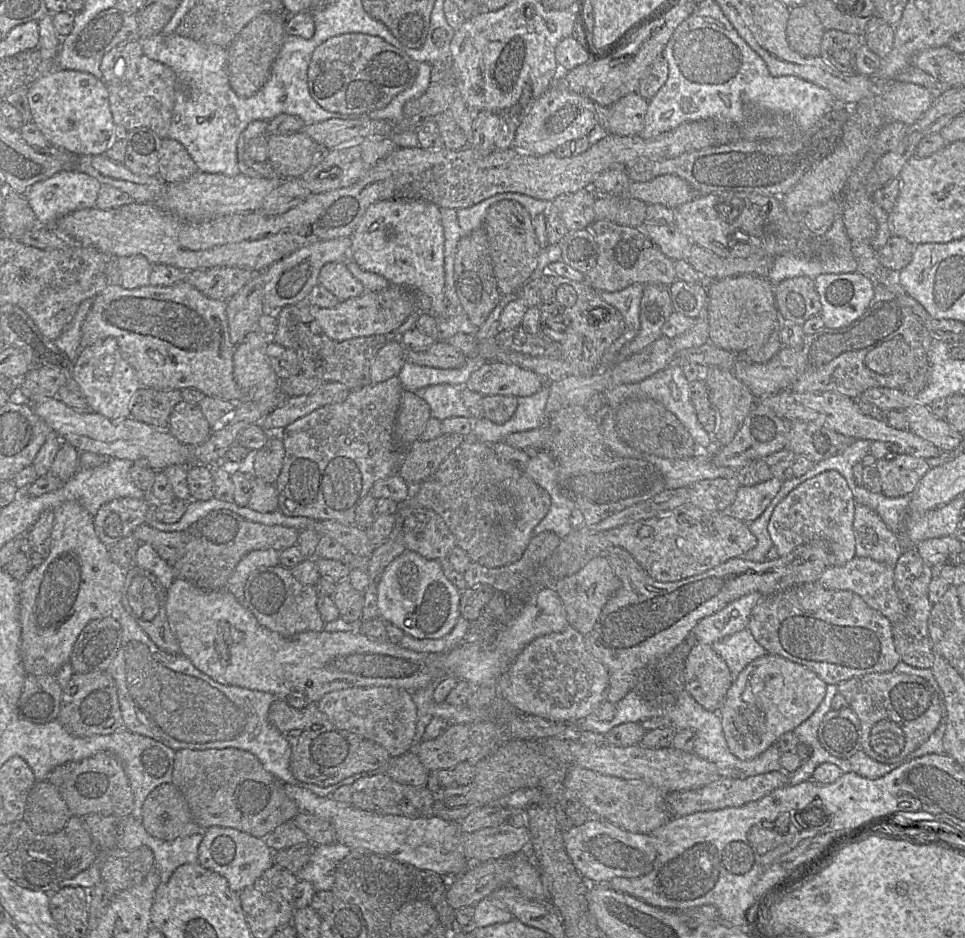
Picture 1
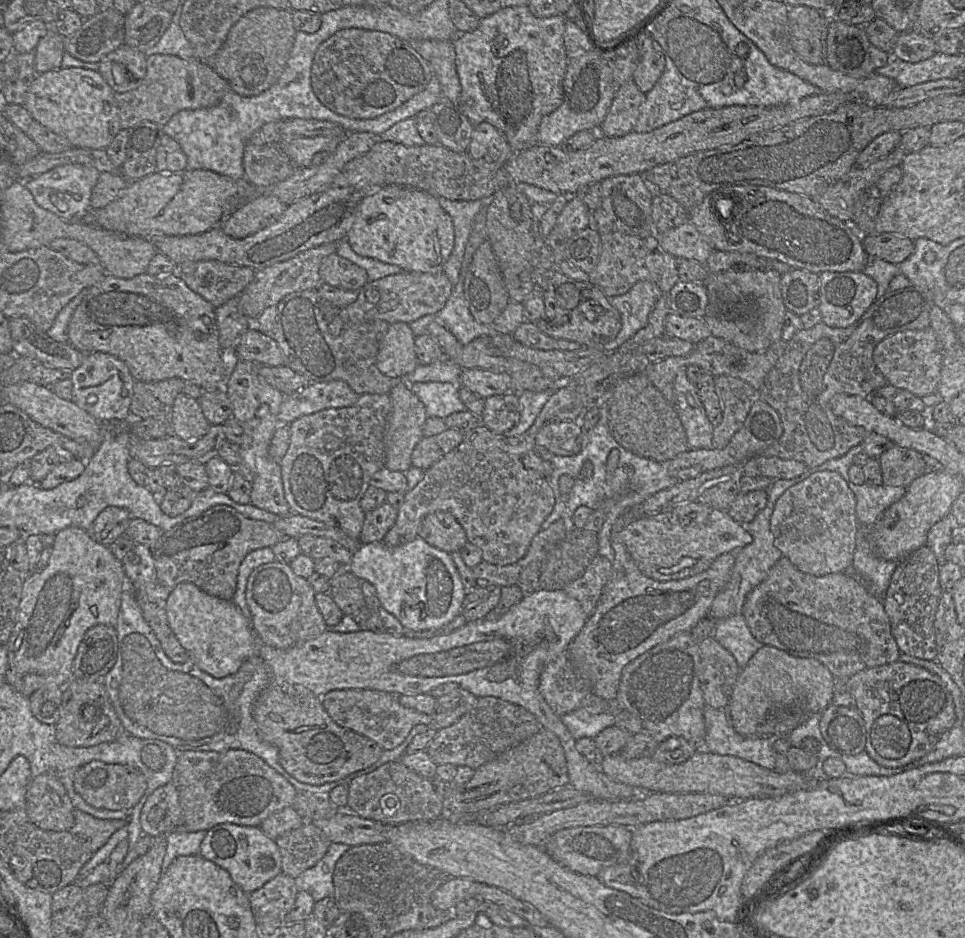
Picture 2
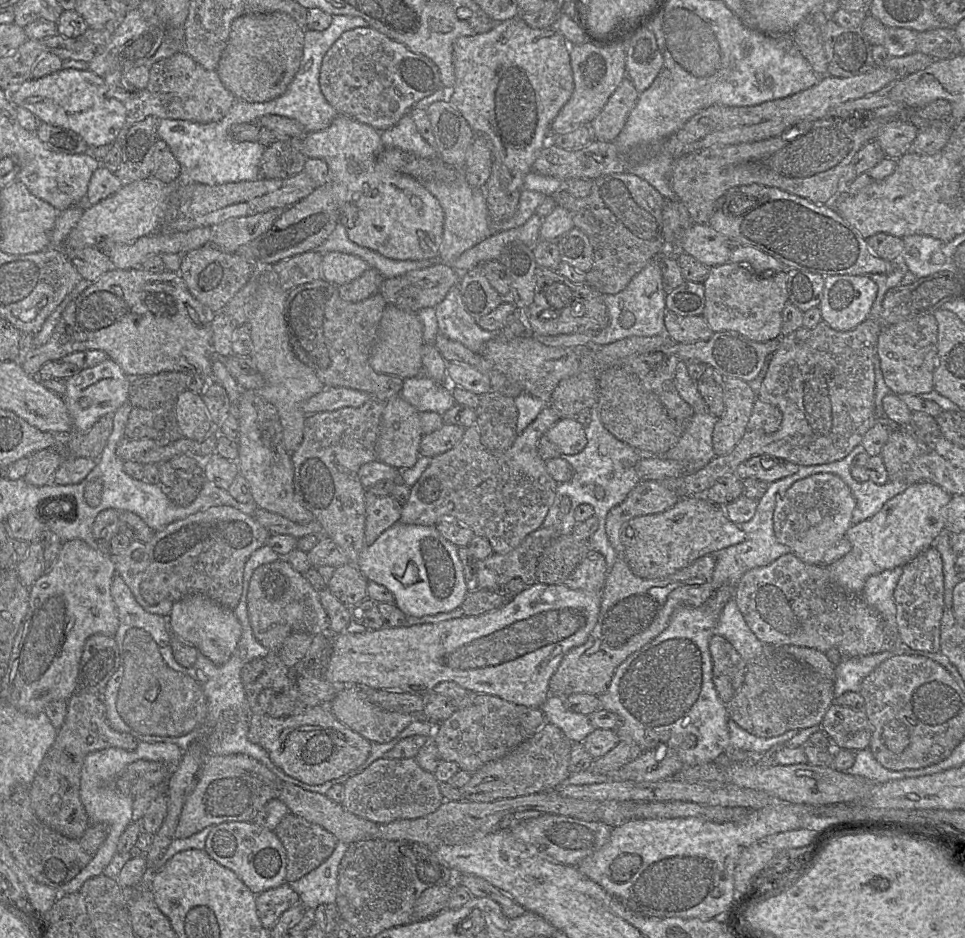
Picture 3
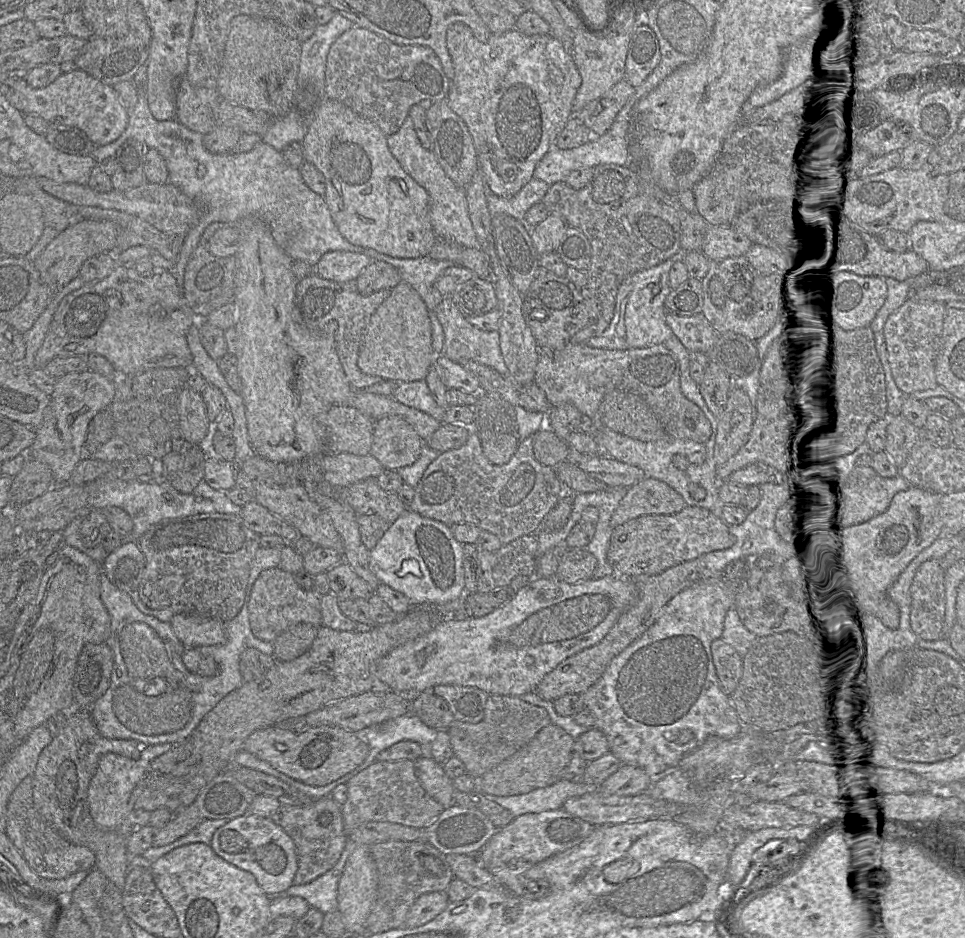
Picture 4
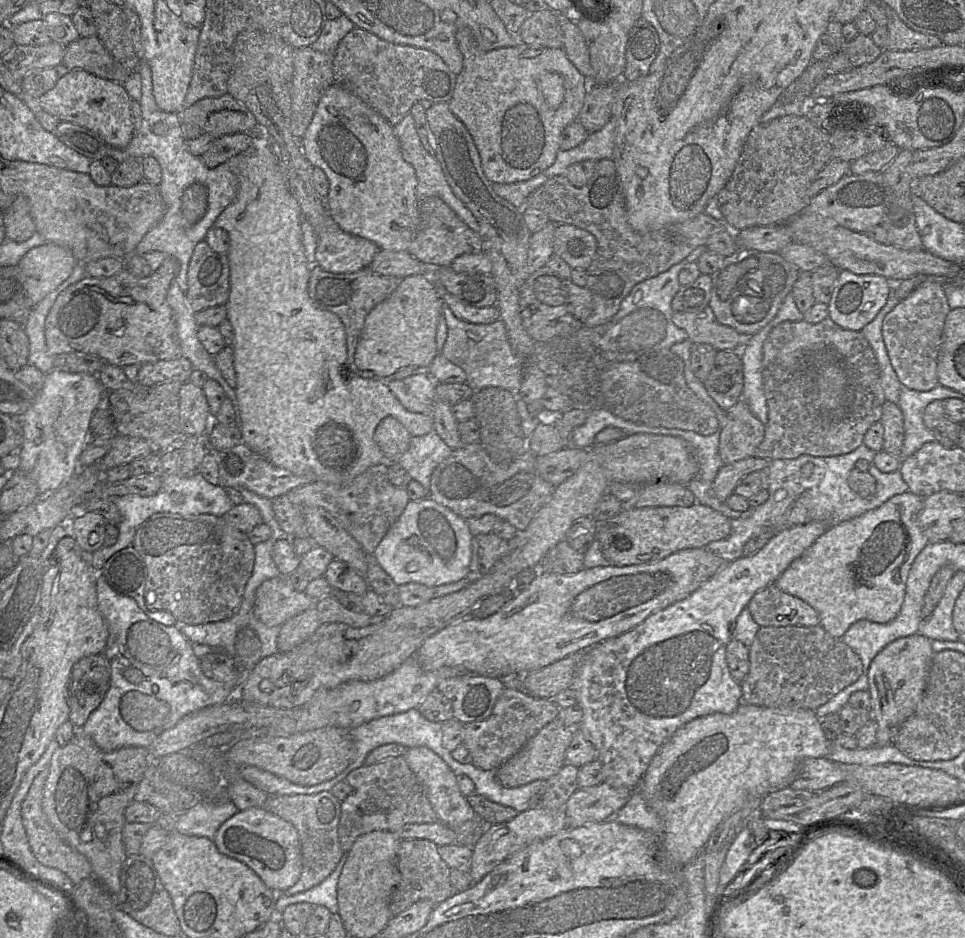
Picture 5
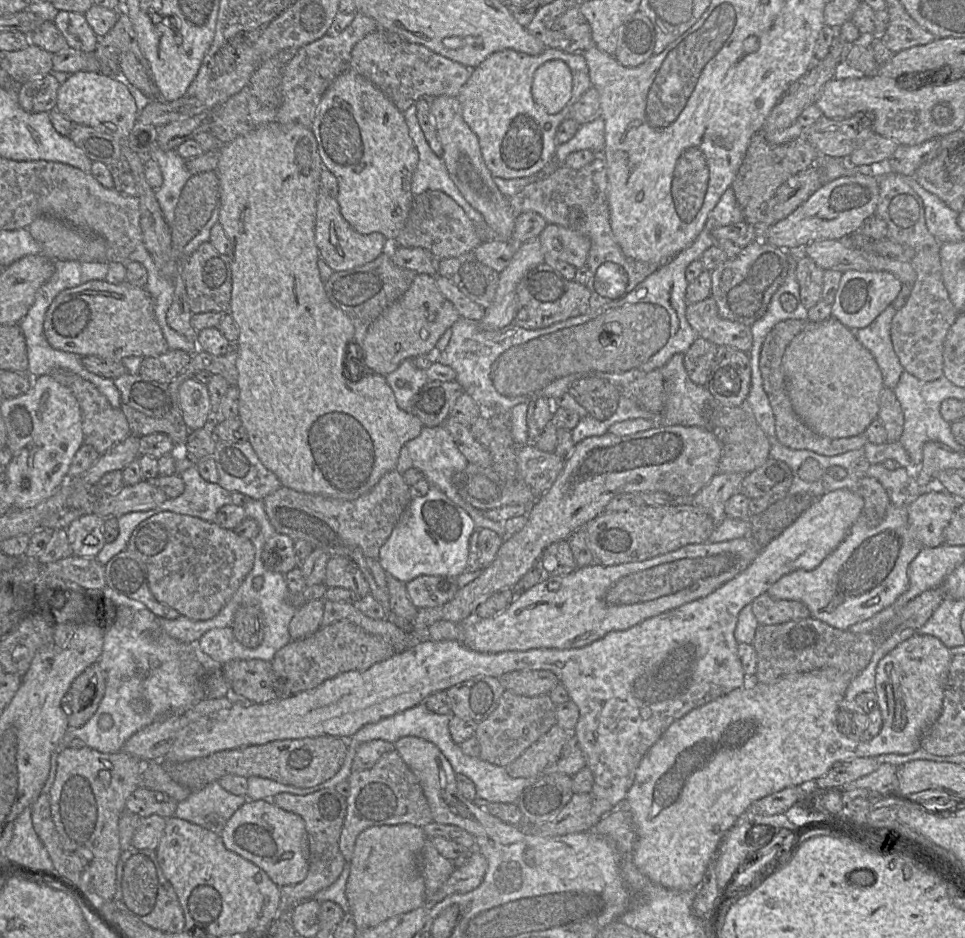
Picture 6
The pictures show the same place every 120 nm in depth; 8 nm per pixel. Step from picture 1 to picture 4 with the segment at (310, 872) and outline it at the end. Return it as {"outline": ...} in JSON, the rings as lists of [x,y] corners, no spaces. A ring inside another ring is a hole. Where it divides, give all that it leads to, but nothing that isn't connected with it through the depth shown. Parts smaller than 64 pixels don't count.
{"outline":[[[347,840],[339,860],[331,870],[307,884],[291,885],[284,895],[302,897],[310,907],[321,911],[323,914],[338,910],[338,883],[352,849],[353,842]]]}

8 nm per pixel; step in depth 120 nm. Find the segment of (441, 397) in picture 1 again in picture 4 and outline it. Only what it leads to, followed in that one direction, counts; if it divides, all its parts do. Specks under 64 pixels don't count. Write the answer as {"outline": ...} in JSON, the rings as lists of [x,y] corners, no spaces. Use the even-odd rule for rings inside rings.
{"outline":[[[425,379],[398,383],[392,397],[406,406],[425,412],[443,422],[445,411],[436,404]]]}

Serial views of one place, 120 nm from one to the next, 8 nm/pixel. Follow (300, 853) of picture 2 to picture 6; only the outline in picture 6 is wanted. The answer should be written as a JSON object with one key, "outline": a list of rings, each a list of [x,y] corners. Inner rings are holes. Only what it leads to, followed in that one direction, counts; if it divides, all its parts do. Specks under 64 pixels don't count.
{"outline":[[[324,788],[304,796],[279,793],[270,802],[287,812],[299,815],[305,822],[308,837],[309,869],[306,877],[297,884],[280,887],[279,916],[288,917],[296,905],[332,885],[343,870],[345,859],[339,848],[339,839],[346,815],[346,798],[335,788]]]}

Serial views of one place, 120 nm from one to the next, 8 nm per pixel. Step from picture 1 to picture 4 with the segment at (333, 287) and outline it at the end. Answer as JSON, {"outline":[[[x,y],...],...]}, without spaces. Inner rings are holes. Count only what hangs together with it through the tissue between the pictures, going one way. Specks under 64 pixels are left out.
{"outline":[[[329,251],[319,259],[314,273],[338,283],[352,282],[371,262],[370,257],[362,253]]]}

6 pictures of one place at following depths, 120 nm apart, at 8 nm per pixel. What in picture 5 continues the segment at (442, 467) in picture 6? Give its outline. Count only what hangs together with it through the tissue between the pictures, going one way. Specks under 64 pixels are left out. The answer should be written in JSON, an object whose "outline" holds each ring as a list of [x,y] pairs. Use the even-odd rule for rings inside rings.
{"outline":[[[432,430],[426,435],[412,436],[407,451],[397,463],[424,488],[428,489],[435,468],[450,456],[453,449]]]}

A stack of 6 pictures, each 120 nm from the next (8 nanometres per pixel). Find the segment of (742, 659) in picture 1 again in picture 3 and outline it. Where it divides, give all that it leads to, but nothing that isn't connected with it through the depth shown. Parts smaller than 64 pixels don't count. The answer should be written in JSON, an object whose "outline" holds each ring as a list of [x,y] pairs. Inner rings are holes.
{"outline":[[[734,599],[722,609],[714,634],[724,637],[745,662],[750,662],[763,650],[764,643],[748,627]]]}

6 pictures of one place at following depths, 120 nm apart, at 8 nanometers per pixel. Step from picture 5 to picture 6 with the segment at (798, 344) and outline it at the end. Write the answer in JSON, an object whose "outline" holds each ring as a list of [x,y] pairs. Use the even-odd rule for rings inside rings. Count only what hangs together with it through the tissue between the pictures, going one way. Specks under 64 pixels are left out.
{"outline":[[[788,319],[777,323],[767,334],[761,347],[759,357],[759,370],[763,381],[763,388],[765,393],[767,394],[769,404],[775,418],[774,438],[778,440],[782,445],[787,446],[791,449],[811,450],[825,456],[835,456],[851,450],[863,448],[868,441],[865,432],[857,436],[848,438],[829,438],[821,436],[810,429],[800,419],[800,417],[796,414],[792,407],[786,389],[786,380],[782,366],[782,358],[789,343],[808,325],[809,322],[810,321],[808,319]]]}

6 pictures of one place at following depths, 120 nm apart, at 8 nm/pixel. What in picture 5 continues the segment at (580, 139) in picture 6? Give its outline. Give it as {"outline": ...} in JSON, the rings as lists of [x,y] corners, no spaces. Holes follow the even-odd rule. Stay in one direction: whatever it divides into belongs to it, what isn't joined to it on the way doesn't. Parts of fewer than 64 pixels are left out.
{"outline":[[[610,119],[600,130],[589,133],[578,146],[569,150],[559,150],[555,161],[544,171],[544,174],[548,178],[564,175],[567,168],[573,163],[585,160],[612,159],[615,127],[614,119]]]}

